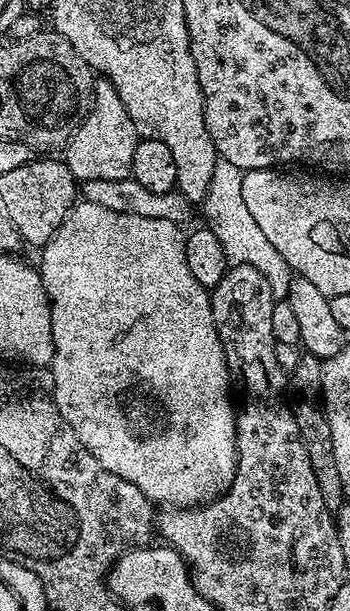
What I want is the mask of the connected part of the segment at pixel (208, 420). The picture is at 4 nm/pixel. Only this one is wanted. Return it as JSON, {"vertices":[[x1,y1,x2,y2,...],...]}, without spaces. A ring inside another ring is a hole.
{"vertices":[[83,200,76,203,71,213,64,218,59,229,52,234,50,242,42,245,41,252,43,252,43,257,37,261,37,267,39,269,39,277,43,279,43,285,51,303,51,325,53,326,53,346,55,347,49,371,55,383,55,405,61,414,61,418,65,418,65,422,75,431,79,441,86,446,89,454,93,454,93,458,97,458,97,462,101,462,101,466,105,466,105,470,117,474,117,478,125,478,125,482,133,482,133,486,137,486,137,490,141,490,141,494,145,494,152,505,170,506,171,508,194,508,214,500,216,496,222,496,235,477,235,413,237,408,234,403,231,405,233,377,231,371,227,369,227,359,225,358,223,343,217,334,217,326,213,322,211,293,208,289,203,288,201,282,197,282,197,278,193,278,192,272,189,271,189,261,185,258,184,229,178,224,165,222,161,218,141,218,137,214,117,214,117,210,105,210,105,206,93,206,93,202]]}

